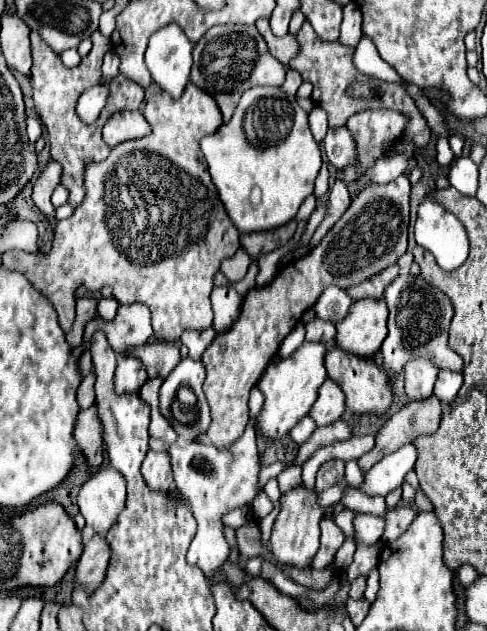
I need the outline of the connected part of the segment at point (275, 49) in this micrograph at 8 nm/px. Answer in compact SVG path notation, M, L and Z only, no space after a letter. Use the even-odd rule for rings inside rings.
M259 19L259 21L257 21L257 29L259 29L259 33L263 35L269 53L271 53L277 61L281 61L283 65L287 65L287 63L299 53L299 43L297 43L297 39L291 37L291 35L285 35L285 37L281 37L281 39L275 37L275 35L271 33L269 23L267 23L265 19Z

